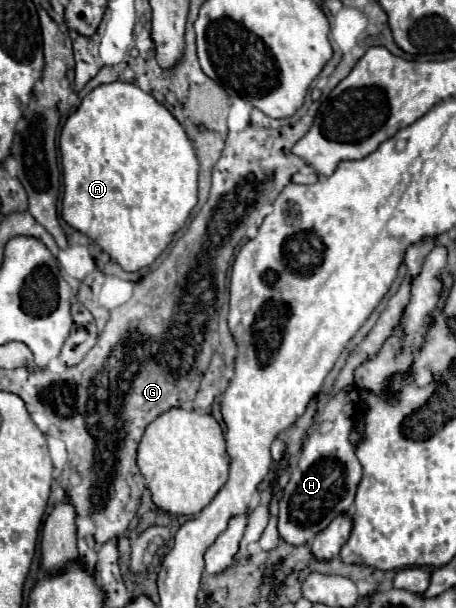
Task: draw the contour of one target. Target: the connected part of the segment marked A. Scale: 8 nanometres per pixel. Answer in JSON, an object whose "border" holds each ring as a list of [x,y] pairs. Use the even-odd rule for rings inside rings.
{"border":[[[130,82],[102,84],[84,96],[62,126],[60,154],[64,174],[64,222],[94,240],[126,272],[150,266],[166,250],[174,232],[186,224],[196,206],[198,158],[190,138],[162,104]]]}

